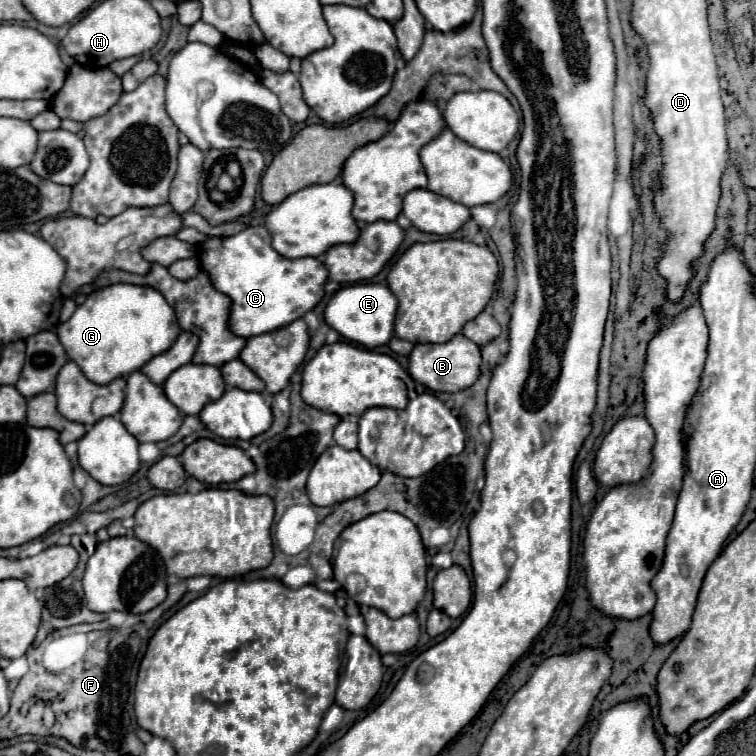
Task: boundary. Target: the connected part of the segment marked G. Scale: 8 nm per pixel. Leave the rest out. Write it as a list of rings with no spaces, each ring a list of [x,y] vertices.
[[[112,284],[92,292],[72,318],[56,328],[68,358],[80,366],[94,384],[108,384],[118,376],[140,370],[150,358],[166,352],[180,334],[170,304],[148,286]]]

